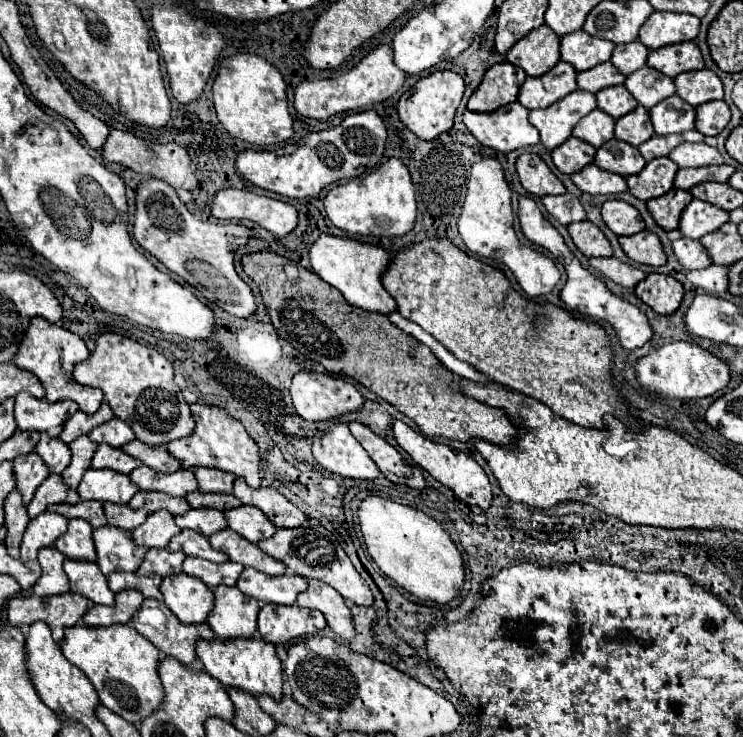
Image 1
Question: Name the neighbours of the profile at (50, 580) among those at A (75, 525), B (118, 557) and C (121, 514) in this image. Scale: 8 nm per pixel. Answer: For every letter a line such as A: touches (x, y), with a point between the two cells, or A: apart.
A: touches (59, 552)
B: apart
C: apart

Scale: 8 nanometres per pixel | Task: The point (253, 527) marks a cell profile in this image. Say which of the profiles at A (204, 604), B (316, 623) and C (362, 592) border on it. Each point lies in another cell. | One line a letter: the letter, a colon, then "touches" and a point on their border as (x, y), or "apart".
A: apart
B: apart
C: touches (268, 537)

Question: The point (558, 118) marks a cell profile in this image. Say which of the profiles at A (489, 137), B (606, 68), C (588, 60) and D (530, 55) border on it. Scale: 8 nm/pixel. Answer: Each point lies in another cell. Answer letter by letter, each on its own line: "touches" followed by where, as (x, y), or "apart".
A: touches (534, 126)
B: touches (586, 90)
C: apart
D: apart

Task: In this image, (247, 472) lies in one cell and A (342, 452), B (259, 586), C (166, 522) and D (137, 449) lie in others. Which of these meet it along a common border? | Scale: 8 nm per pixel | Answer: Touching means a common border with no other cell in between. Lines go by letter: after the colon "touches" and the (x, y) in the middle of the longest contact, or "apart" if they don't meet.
A: apart
B: apart
C: apart
D: touches (174, 457)

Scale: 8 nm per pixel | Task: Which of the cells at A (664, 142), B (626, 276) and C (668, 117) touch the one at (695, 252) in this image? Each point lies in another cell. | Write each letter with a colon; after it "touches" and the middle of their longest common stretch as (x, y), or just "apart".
A: apart
B: apart
C: apart

